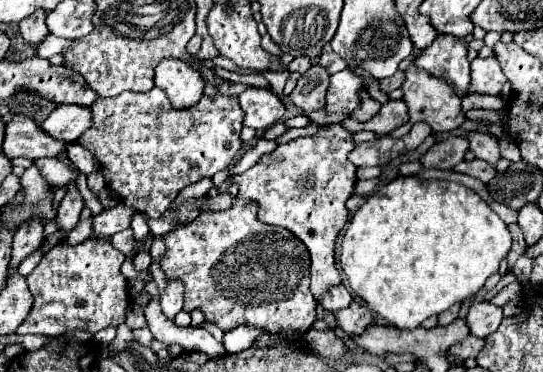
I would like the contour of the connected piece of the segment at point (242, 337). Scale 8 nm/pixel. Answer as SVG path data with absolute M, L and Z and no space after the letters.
M236 326L236 330L226 330L224 332L224 340L222 346L226 348L226 352L242 352L252 348L252 344L258 340L258 336L268 334L266 330L254 328L254 326Z

